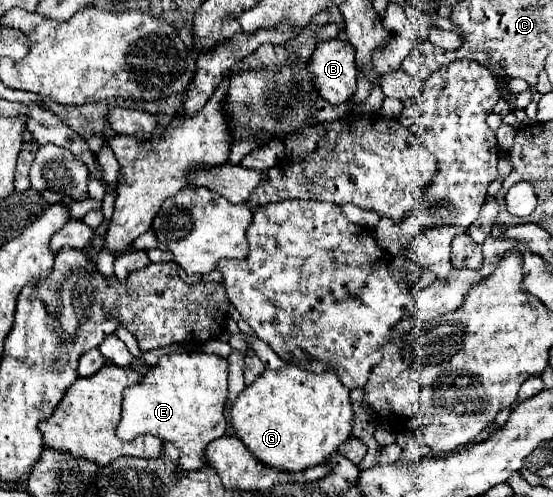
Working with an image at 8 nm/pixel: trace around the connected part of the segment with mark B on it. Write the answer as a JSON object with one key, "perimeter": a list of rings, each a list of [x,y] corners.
{"perimeter":[[[331,39],[317,45],[309,59],[311,81],[331,105],[349,101],[357,89],[355,49],[347,39]]]}

